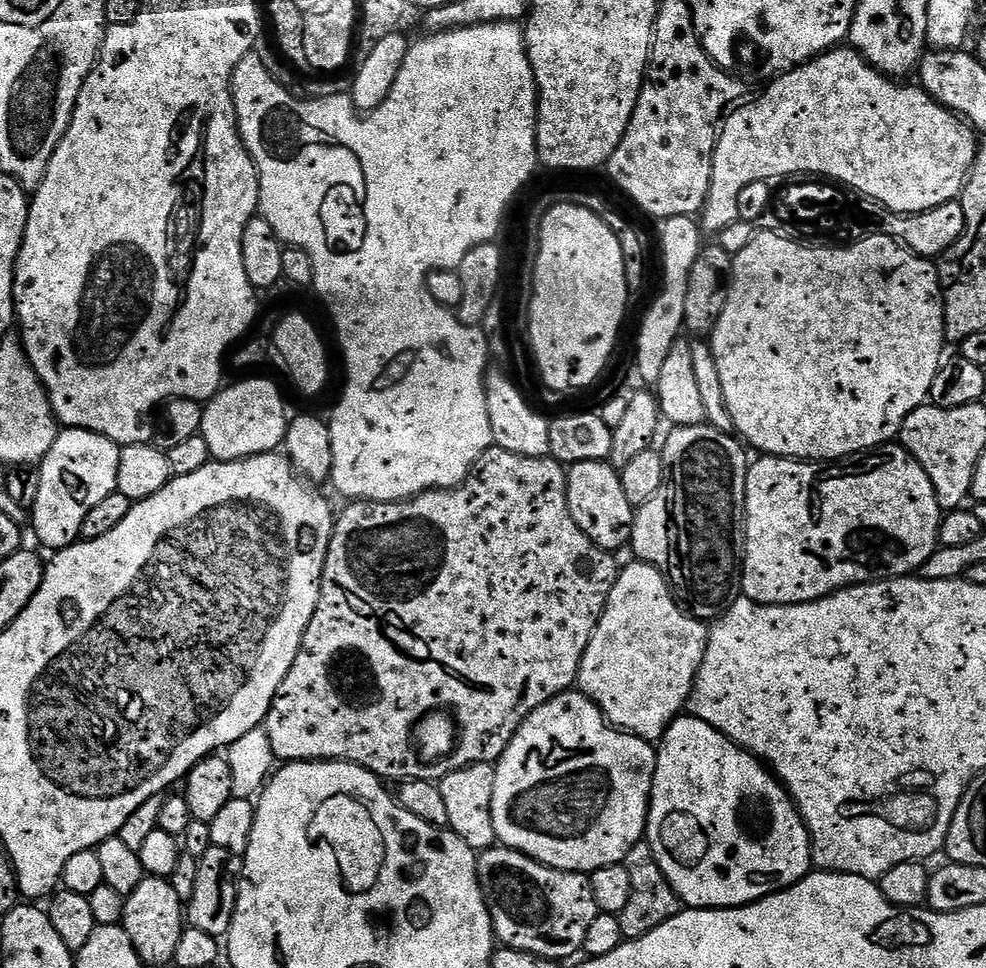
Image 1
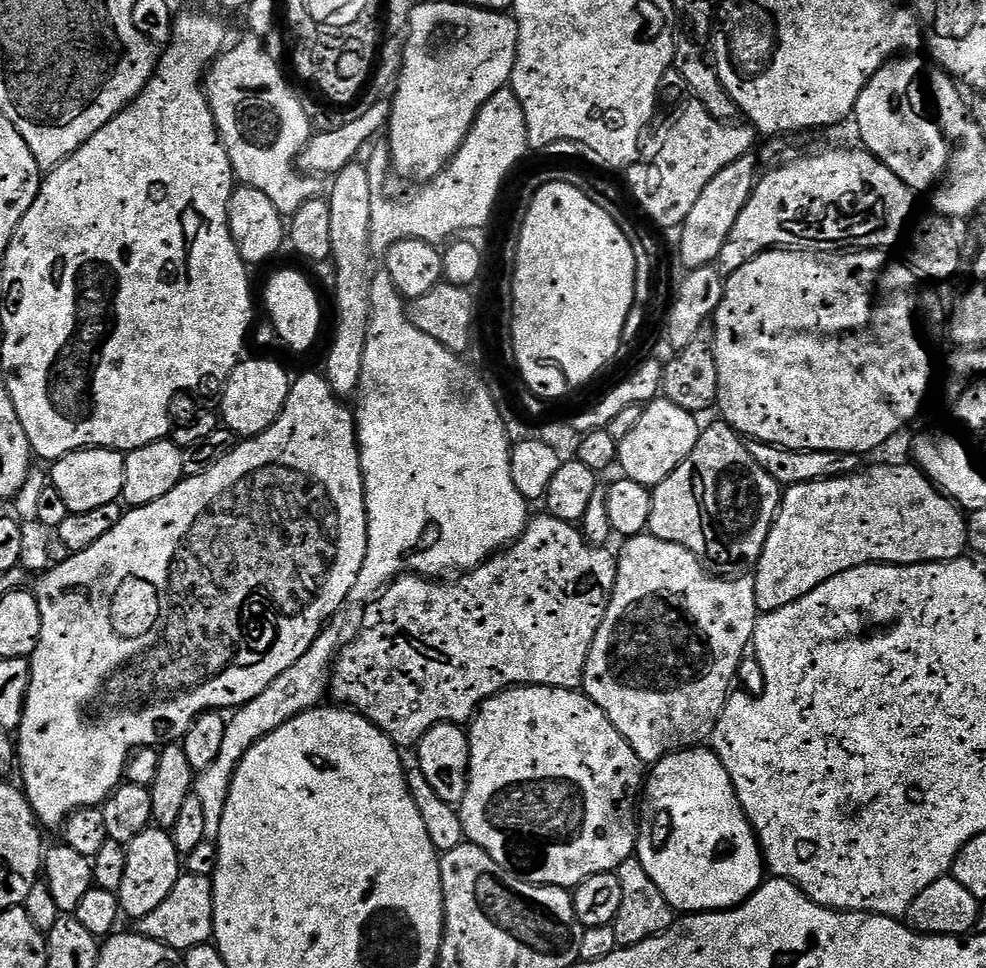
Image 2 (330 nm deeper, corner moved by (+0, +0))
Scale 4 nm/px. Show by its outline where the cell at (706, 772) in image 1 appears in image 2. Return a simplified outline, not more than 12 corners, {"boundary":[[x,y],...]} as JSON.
{"boundary":[[708,746],[651,765],[634,856],[680,914],[766,879]]}

